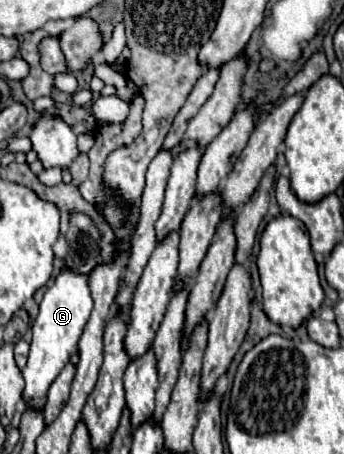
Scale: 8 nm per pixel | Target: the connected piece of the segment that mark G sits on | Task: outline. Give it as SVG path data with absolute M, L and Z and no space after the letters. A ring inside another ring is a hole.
M63 269L61 275L55 279L55 285L47 289L41 305L39 305L39 315L33 323L33 341L31 341L31 351L29 351L29 361L25 369L21 369L21 375L25 379L25 389L23 389L23 399L27 407L31 409L43 409L47 401L47 391L51 383L55 381L57 373L69 363L71 355L77 351L77 341L83 333L85 323L89 321L89 313L93 309L93 299L89 293L87 285L89 277L79 275L75 271Z

